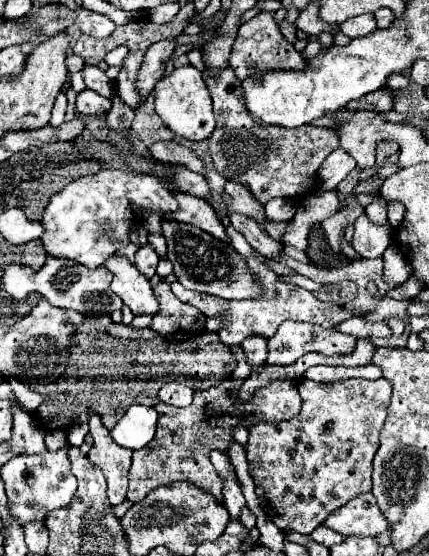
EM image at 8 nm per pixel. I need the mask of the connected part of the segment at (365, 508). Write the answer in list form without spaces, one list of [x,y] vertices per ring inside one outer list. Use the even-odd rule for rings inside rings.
[[[372,493],[358,495],[344,507],[336,509],[330,517],[336,519],[354,519],[354,535],[380,535],[388,531],[388,521],[376,505]]]

